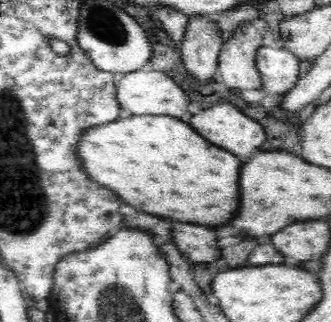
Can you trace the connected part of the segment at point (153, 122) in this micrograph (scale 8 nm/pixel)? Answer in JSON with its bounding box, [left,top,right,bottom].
[78,115,240,225]

